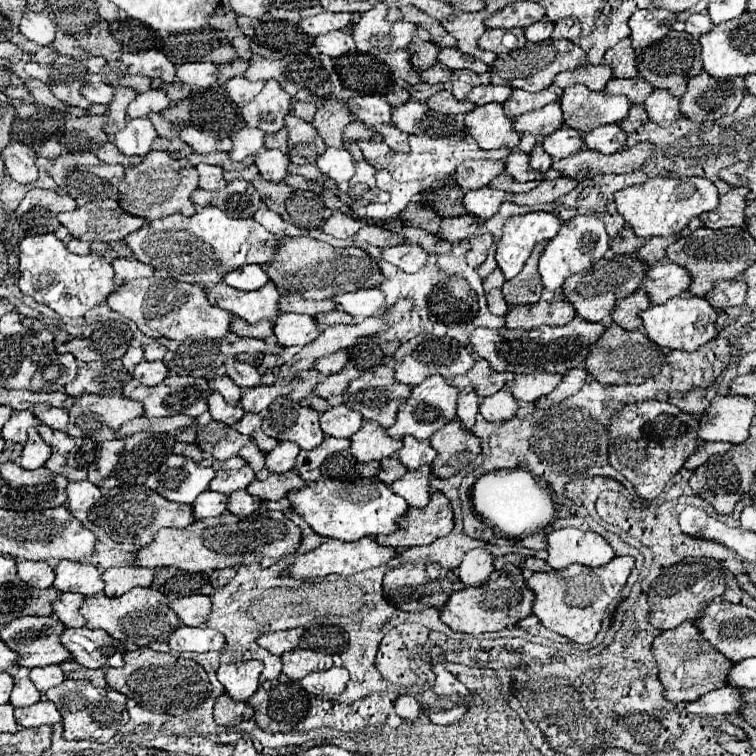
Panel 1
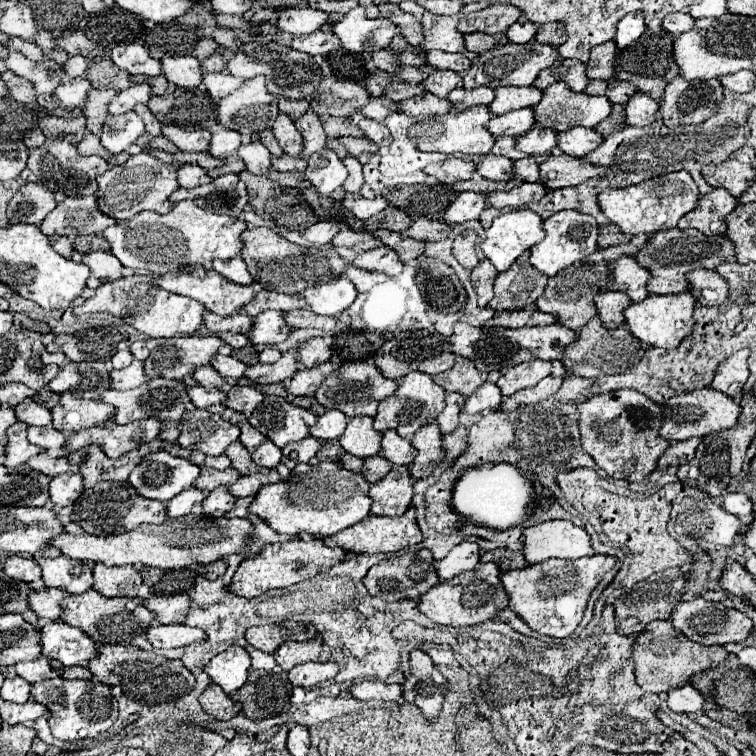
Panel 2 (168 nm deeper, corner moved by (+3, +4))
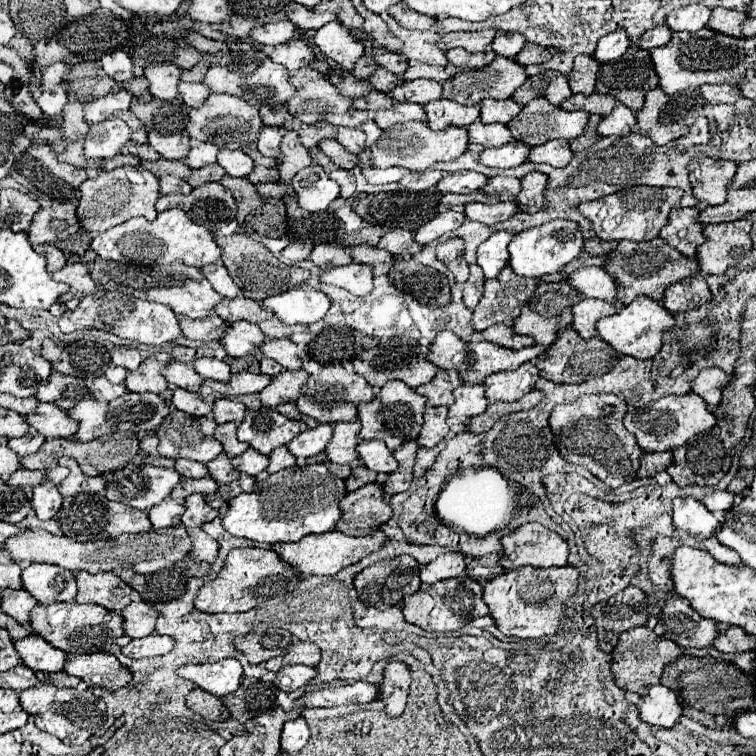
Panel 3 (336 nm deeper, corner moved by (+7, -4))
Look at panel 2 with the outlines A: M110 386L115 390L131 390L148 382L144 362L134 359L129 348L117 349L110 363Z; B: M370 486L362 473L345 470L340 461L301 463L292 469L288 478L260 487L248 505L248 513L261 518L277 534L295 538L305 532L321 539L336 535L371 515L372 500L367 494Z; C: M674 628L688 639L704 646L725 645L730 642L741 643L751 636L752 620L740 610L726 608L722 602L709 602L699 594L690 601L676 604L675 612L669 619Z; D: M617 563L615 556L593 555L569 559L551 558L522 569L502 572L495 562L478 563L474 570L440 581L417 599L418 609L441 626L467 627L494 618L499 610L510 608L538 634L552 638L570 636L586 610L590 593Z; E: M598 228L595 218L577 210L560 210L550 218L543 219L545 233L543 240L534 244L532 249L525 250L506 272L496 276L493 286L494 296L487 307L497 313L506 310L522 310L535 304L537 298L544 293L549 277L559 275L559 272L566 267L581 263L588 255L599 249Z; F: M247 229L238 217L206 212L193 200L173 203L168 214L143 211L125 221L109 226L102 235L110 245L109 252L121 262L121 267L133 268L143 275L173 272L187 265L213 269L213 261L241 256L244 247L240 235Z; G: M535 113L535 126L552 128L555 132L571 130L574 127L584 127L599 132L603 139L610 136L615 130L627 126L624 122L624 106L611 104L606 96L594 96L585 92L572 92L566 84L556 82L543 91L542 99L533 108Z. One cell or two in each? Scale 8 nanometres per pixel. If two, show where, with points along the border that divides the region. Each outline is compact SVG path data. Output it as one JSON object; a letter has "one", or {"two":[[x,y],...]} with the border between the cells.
{"A":{"two":[[134,359],[121,368],[110,368]]},"B":"one","C":"one","D":{"two":[[502,572],[499,575],[499,582],[507,594],[508,606]]},"E":{"two":[[529,250],[529,263],[548,277]]},"F":"one","G":{"two":[[612,105],[610,107],[610,114],[592,128]]}}

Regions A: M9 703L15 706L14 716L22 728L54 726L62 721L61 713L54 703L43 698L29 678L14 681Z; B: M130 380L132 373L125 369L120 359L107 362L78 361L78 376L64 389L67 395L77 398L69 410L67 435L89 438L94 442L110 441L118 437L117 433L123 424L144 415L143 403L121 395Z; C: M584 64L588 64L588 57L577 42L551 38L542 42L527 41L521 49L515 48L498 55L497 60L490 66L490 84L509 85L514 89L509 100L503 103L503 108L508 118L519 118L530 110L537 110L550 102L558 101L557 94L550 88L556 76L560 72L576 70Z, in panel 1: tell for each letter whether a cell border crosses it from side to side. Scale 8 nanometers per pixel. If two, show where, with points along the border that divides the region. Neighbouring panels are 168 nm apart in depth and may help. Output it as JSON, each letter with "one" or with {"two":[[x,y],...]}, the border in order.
{"A":{"two":[[42,697],[39,701],[30,705],[16,707]]},"B":{"two":[[120,395],[83,392],[77,398]]},"C":{"two":[[549,88],[546,87],[536,92],[527,91],[522,88],[514,89]]}}

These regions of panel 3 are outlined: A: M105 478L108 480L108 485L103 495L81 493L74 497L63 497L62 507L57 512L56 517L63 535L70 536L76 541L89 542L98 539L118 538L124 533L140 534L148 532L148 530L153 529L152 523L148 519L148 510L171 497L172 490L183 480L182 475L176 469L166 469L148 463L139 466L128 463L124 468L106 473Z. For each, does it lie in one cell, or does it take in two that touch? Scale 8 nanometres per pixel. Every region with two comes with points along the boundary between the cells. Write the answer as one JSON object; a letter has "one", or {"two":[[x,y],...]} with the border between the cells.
{"A":{"two":[[103,494],[109,499],[127,503],[146,513]]}}

